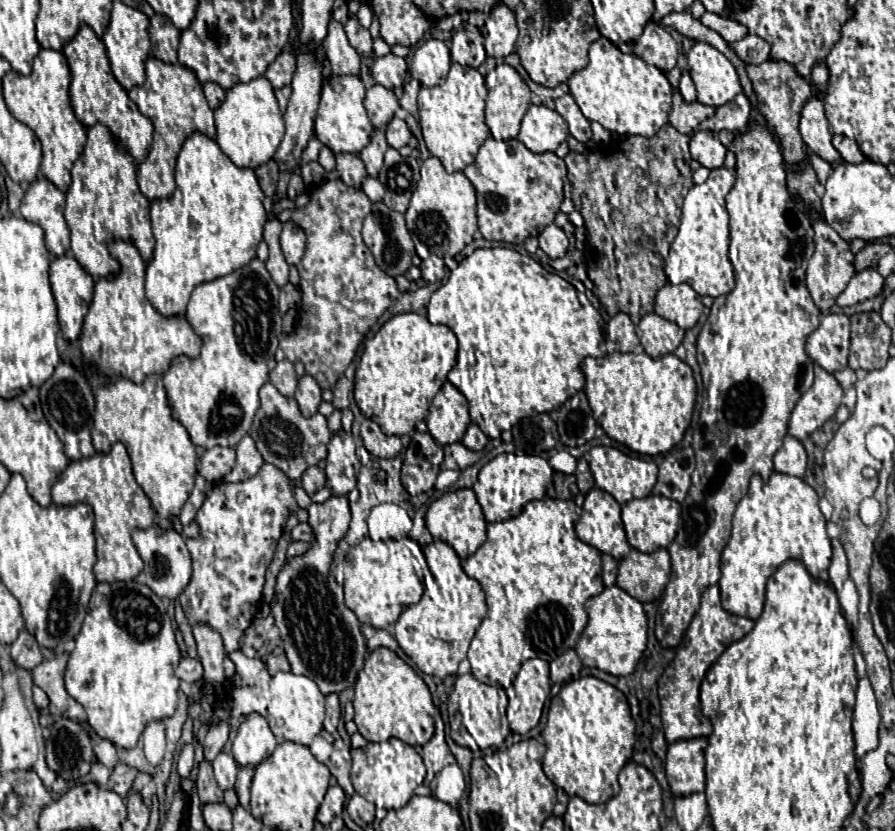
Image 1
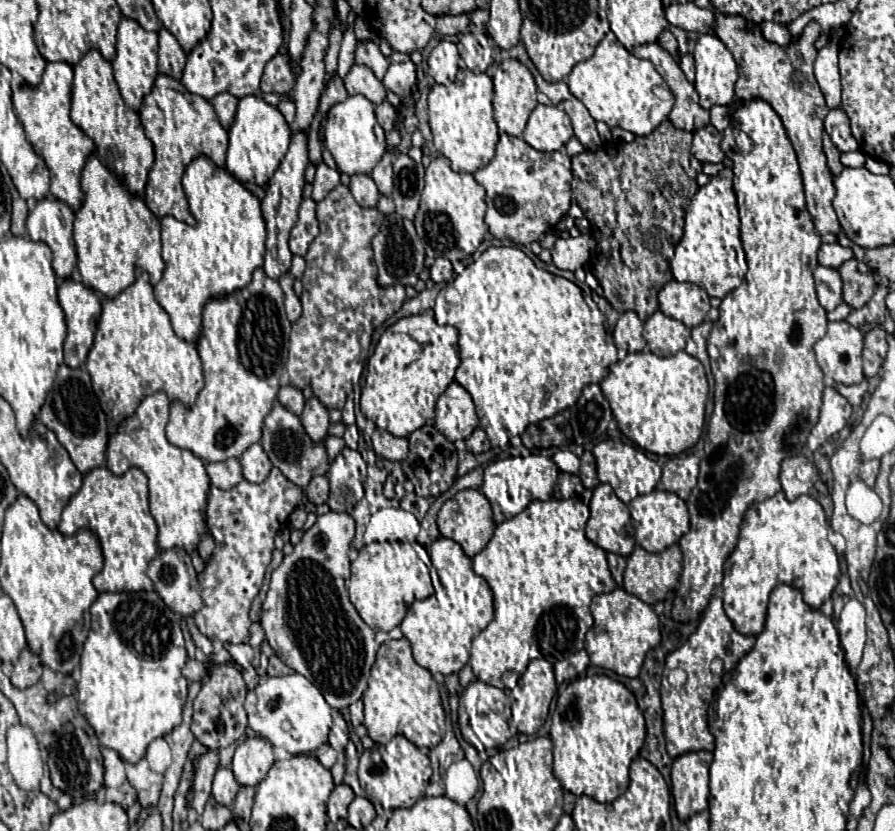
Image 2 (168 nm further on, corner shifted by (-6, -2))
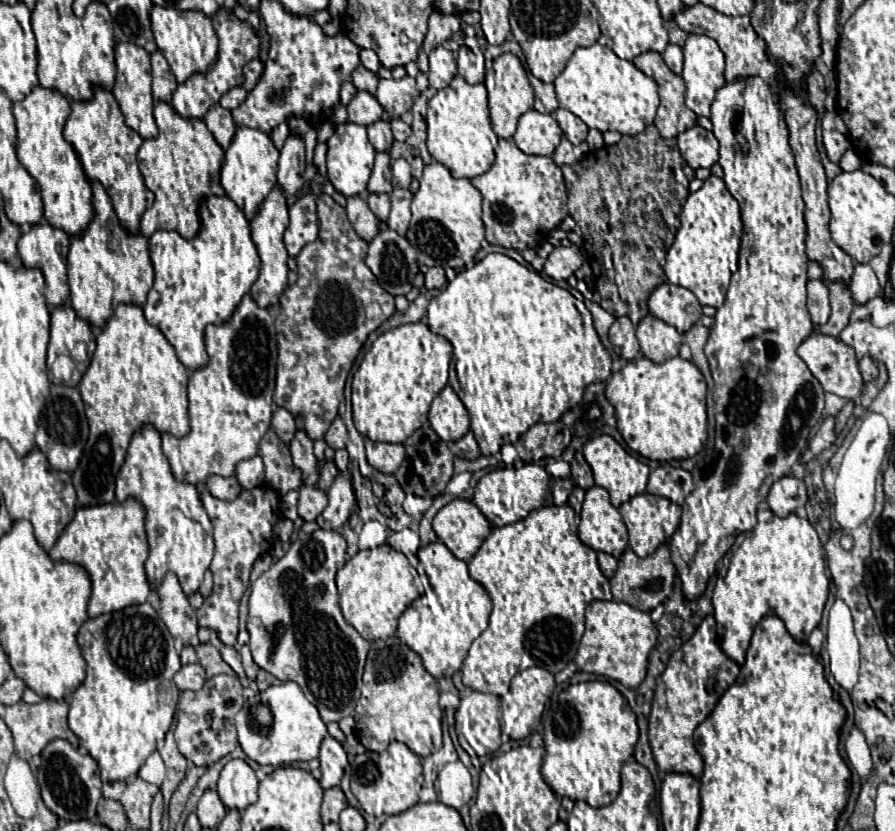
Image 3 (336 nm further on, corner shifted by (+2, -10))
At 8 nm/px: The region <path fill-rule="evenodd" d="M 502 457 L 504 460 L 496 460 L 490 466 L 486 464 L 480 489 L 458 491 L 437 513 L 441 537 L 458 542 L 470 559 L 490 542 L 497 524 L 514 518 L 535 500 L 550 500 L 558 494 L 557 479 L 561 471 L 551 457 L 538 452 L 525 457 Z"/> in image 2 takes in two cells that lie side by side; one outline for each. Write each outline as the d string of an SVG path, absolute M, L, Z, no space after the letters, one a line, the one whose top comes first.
M533 452L525 457L502 456L504 460L496 460L486 464L483 472L481 490L490 501L494 522L501 524L514 518L535 500L546 501L556 498L558 494L557 479L561 472L551 457Z
M479 489L458 491L453 498L444 502L437 514L437 525L441 537L458 542L470 559L490 542L497 526L494 522L490 501Z

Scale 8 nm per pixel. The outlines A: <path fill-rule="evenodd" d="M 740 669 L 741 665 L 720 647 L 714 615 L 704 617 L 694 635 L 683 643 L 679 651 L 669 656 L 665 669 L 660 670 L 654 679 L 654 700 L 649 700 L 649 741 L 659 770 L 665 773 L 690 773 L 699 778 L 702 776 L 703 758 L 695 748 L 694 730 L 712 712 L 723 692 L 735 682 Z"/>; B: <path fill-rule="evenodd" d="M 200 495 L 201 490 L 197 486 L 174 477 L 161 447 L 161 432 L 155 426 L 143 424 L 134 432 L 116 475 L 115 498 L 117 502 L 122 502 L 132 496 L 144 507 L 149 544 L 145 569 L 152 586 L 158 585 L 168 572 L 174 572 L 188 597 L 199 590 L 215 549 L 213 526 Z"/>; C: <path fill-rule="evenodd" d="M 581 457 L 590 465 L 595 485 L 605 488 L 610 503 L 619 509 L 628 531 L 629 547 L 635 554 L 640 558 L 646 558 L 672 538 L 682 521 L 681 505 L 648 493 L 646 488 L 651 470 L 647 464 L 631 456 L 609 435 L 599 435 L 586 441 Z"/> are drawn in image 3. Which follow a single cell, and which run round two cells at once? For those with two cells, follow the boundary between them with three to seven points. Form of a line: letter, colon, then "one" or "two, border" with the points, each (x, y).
A: one
B: one
C: two, border (646, 491), (634, 495), (622, 503), (619, 508)

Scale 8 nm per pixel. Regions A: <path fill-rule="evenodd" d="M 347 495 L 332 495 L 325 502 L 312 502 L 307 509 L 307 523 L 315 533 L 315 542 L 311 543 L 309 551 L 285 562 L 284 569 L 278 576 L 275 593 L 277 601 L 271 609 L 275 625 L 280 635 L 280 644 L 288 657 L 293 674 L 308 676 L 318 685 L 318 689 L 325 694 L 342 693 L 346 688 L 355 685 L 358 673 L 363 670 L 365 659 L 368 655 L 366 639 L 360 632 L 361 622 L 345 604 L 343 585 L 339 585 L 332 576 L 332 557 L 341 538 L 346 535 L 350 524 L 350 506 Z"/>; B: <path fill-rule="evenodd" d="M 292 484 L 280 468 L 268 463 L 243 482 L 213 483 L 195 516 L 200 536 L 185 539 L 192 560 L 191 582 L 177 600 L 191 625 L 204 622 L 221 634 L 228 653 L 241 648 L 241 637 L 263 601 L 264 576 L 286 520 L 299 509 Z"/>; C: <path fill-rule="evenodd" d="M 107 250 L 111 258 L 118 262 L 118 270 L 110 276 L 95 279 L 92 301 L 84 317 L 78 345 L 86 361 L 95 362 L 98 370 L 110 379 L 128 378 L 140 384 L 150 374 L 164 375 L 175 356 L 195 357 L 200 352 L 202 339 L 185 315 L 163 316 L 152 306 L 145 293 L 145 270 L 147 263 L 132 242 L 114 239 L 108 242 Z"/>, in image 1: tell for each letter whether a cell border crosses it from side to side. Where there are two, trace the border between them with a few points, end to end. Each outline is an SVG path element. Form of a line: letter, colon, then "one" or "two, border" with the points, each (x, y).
A: one
B: one
C: one

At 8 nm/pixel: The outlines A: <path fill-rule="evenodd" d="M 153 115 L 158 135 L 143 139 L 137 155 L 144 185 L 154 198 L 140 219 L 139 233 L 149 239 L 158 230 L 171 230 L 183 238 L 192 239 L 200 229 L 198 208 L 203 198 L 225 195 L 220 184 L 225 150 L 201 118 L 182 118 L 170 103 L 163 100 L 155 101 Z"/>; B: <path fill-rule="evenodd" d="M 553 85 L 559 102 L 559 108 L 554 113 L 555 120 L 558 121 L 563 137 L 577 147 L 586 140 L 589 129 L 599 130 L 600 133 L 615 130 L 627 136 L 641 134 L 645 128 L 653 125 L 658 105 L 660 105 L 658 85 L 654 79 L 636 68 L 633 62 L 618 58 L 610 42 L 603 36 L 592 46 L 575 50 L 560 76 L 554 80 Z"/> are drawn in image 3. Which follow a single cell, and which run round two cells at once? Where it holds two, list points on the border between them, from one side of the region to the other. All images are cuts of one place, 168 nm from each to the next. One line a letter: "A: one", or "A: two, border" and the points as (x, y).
A: one
B: two, border (559, 107), (569, 109), (588, 129)

